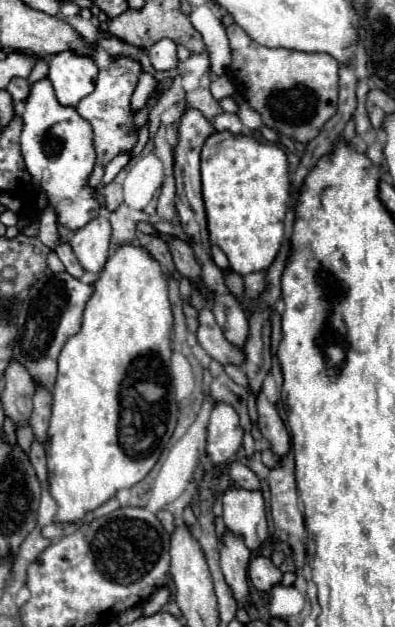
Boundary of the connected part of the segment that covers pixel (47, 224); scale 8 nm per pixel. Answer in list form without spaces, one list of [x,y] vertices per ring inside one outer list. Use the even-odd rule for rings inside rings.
[[[49,206],[43,210],[43,216],[41,216],[39,240],[41,240],[45,246],[49,246],[51,250],[61,244],[61,234],[59,234],[59,230],[57,230],[57,218],[53,218],[53,210],[49,210]]]

